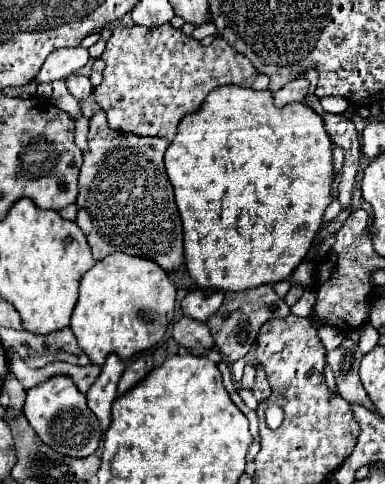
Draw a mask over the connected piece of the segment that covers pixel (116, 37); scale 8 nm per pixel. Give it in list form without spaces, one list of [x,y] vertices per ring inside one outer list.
[[[169,23],[161,27],[133,25],[133,27],[113,29],[113,35],[107,41],[107,47],[101,59],[107,63],[107,67],[103,71],[103,83],[95,87],[93,93],[101,109],[107,113],[109,127],[123,133],[137,133],[141,137],[163,137],[169,141],[175,137],[181,117],[187,113],[193,113],[203,103],[209,91],[223,85],[251,87],[251,83],[257,77],[257,71],[253,69],[249,59],[241,57],[219,35],[209,47],[203,47],[199,41],[183,35],[181,29],[173,29]]]

